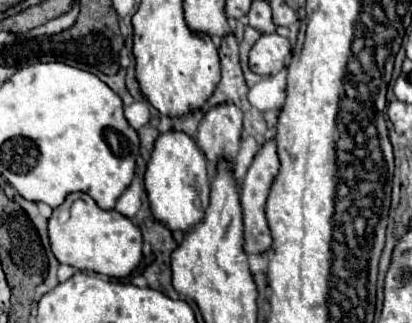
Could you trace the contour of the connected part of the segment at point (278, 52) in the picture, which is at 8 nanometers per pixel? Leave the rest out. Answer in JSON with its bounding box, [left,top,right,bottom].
[249,34,291,76]

